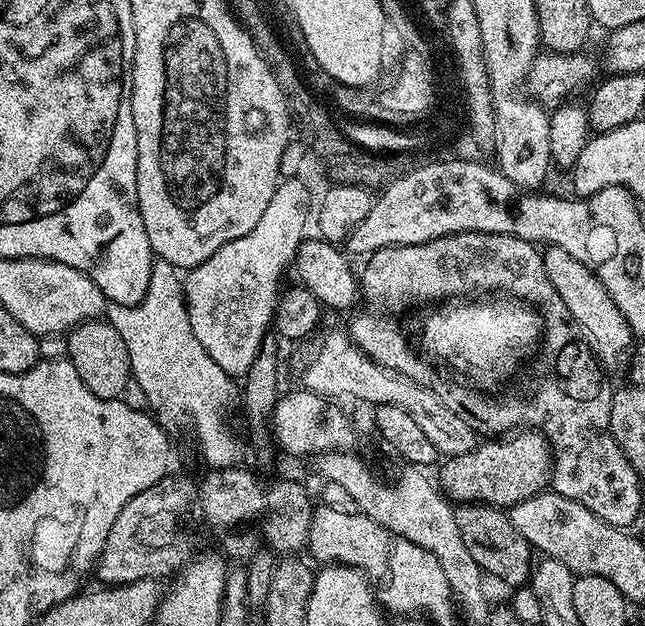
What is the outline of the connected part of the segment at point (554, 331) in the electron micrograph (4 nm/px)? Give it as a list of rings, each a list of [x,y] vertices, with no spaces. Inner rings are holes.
[[[455,232],[442,238],[434,238],[430,242],[380,248],[363,261],[364,273],[361,271],[358,276],[358,292],[362,297],[362,304],[364,300],[364,309],[349,322],[348,328],[346,327],[347,335],[376,364],[420,382],[425,379],[425,357],[415,347],[412,349],[408,345],[399,322],[392,315],[406,311],[411,300],[444,302],[449,298],[480,298],[485,294],[503,294],[513,300],[523,300],[532,306],[538,306],[542,321],[542,348],[548,352],[560,352],[571,342],[574,325],[570,310],[566,310],[566,302],[558,298],[558,290],[554,290],[554,282],[550,282],[549,275],[546,274],[543,256],[543,251],[531,240],[489,232]]]

